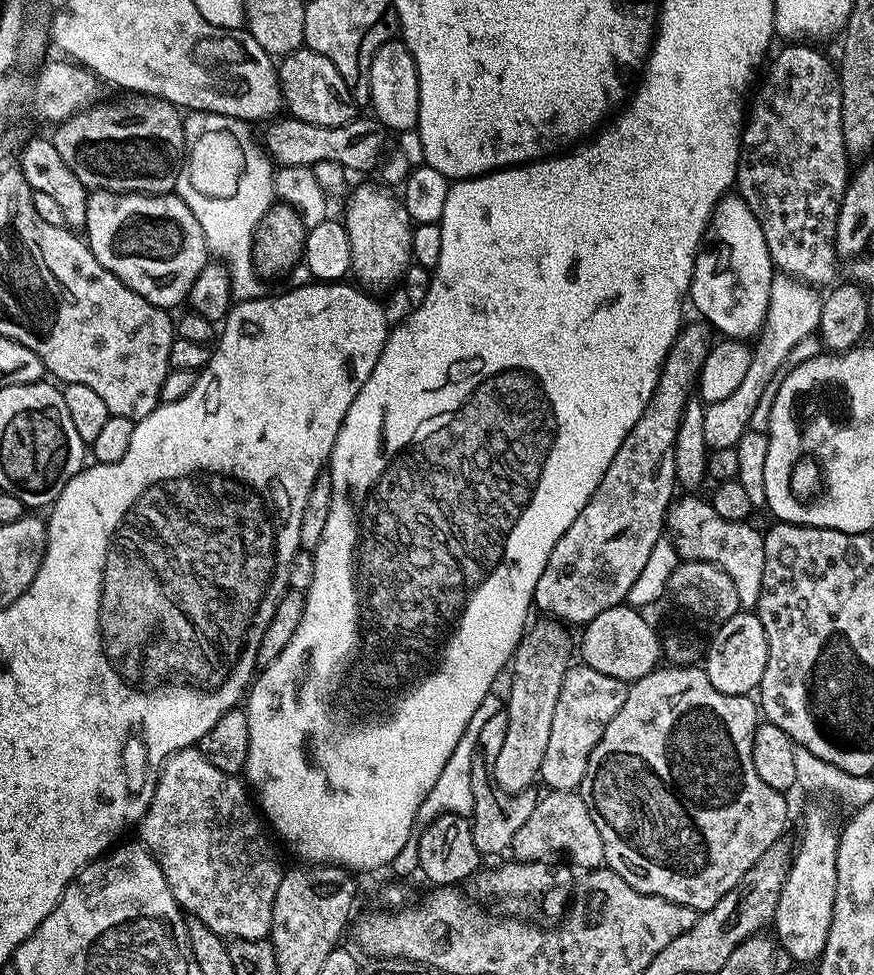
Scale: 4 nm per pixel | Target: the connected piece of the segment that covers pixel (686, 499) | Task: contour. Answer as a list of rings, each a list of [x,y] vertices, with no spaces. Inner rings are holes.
[[[684,494],[681,500],[672,504],[668,512],[667,539],[671,540],[676,552],[684,560],[701,560],[707,564],[717,564],[730,578],[738,590],[741,609],[755,609],[761,594],[761,580],[764,573],[763,531],[751,528],[751,523],[742,520],[727,520],[718,514],[715,503],[699,500],[699,495]]]

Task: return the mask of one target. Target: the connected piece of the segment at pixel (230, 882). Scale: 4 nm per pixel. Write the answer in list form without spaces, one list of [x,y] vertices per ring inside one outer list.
[[[181,746],[159,765],[160,777],[152,788],[152,801],[140,820],[145,848],[158,862],[181,909],[201,920],[221,938],[263,940],[271,933],[274,898],[280,885],[282,867],[264,849],[258,837],[248,837],[244,824],[236,820],[236,796],[229,777],[205,758],[199,747]]]

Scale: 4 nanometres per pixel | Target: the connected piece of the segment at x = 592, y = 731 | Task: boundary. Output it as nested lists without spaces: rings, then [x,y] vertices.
[[[583,662],[577,665],[577,668],[569,667],[564,675],[544,755],[547,766],[540,769],[539,775],[541,781],[549,784],[549,789],[560,792],[579,789],[594,746],[598,746],[606,726],[610,726],[610,718],[618,714],[628,692],[628,684],[621,677],[604,674]]]

